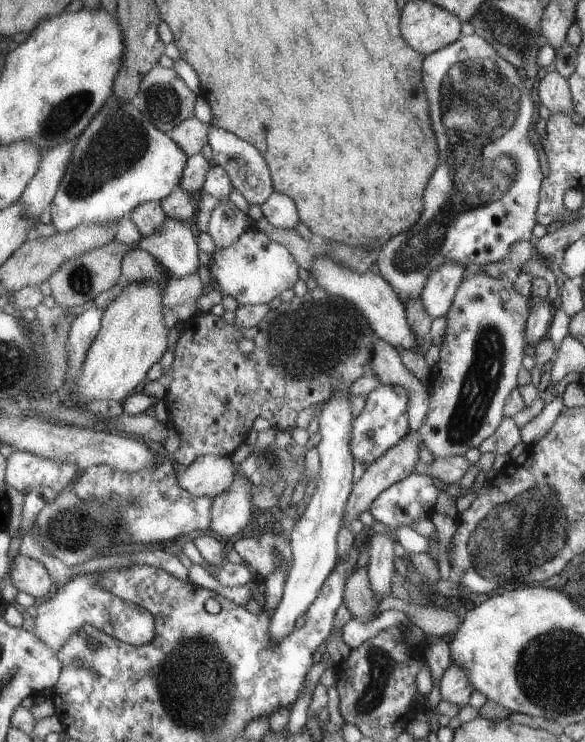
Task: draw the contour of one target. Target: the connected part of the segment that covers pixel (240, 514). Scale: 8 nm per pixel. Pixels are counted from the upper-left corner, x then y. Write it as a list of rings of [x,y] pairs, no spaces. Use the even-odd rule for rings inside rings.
[[[238,470],[229,488],[215,498],[209,528],[220,540],[240,534],[251,522],[254,513],[251,503],[254,482],[257,482],[257,478],[246,478]]]

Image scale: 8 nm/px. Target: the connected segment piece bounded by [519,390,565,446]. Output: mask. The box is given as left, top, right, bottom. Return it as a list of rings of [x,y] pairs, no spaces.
[[[554,390],[556,398],[549,404],[545,404],[540,414],[528,421],[524,426],[519,428],[521,433],[521,441],[530,446],[538,442],[550,427],[554,424],[556,417],[564,408],[562,400],[562,391]]]

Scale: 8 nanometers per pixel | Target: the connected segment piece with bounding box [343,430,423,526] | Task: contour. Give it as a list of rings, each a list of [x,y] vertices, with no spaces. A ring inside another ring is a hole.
[[[410,431],[403,439],[384,454],[384,456],[374,461],[372,465],[365,468],[364,475],[358,482],[353,484],[353,490],[349,494],[348,502],[345,506],[343,526],[348,525],[352,520],[359,518],[359,514],[364,510],[369,510],[372,501],[376,495],[386,492],[388,488],[392,488],[393,484],[406,478],[410,473],[414,472],[415,466],[419,461],[418,450],[423,440],[418,431]]]

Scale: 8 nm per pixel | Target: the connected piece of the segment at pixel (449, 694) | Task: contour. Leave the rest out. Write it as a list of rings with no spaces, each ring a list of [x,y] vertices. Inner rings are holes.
[[[452,662],[444,671],[440,685],[442,699],[452,704],[459,704],[461,708],[469,704],[470,695],[475,690],[466,671]]]

